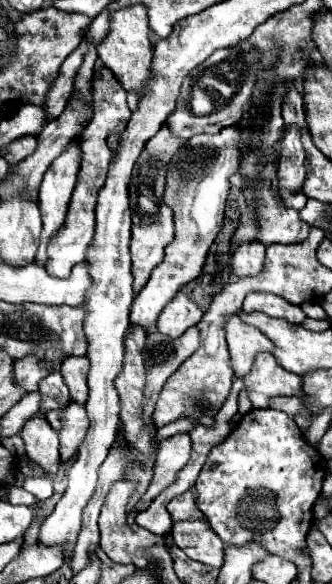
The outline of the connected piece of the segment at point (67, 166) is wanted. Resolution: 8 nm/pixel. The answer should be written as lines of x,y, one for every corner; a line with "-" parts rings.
77,142
65,154
61,154
45,172
43,182
39,186
39,206
43,216
43,230
41,230
41,244
35,256
35,264
47,264
47,244
53,234
63,226
65,212
75,188
77,172
79,172
79,152

